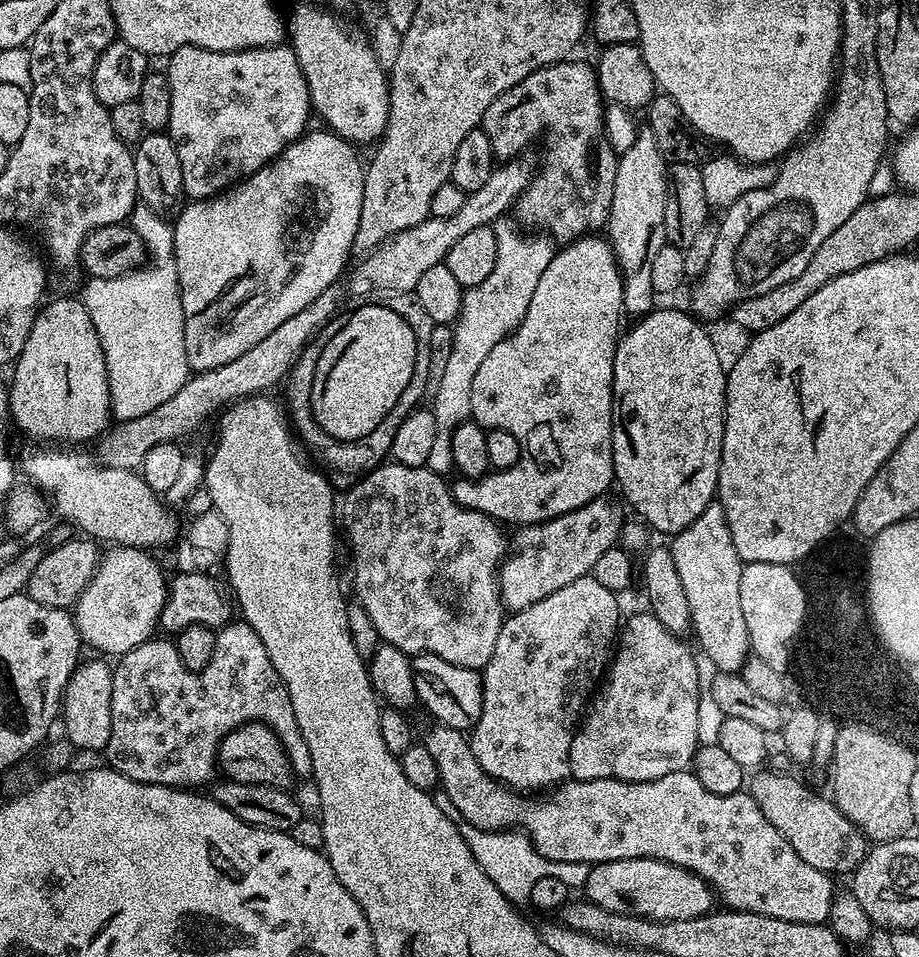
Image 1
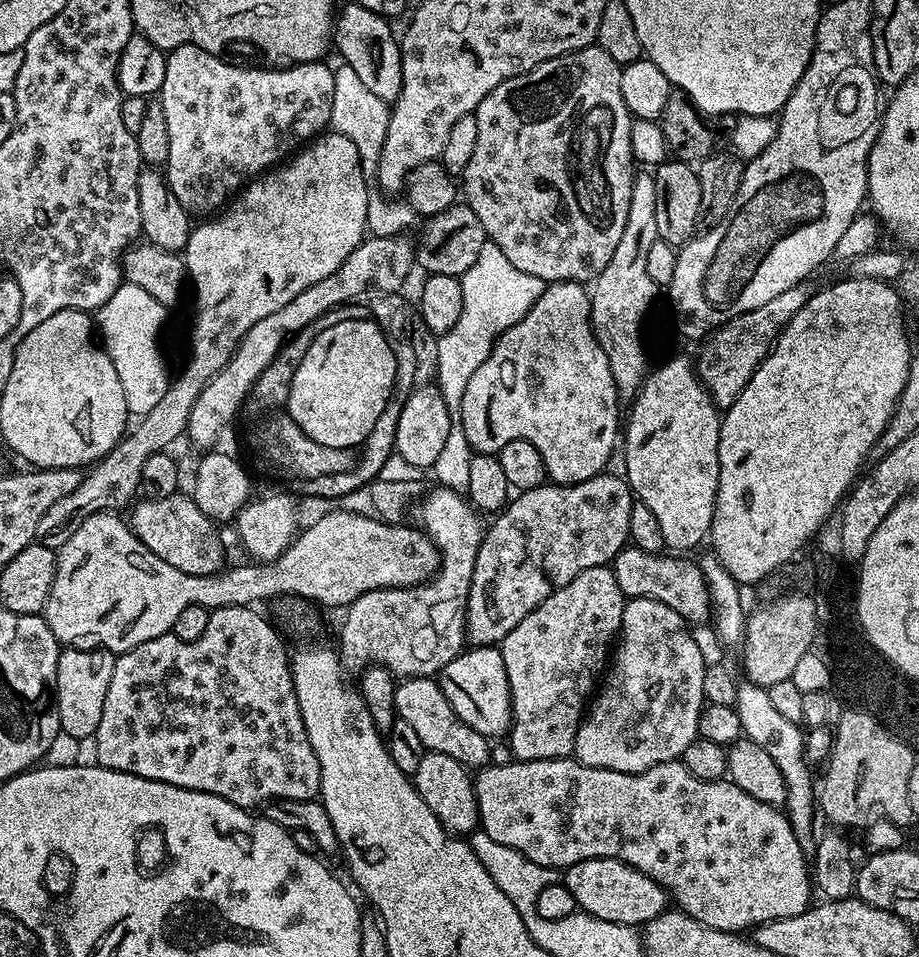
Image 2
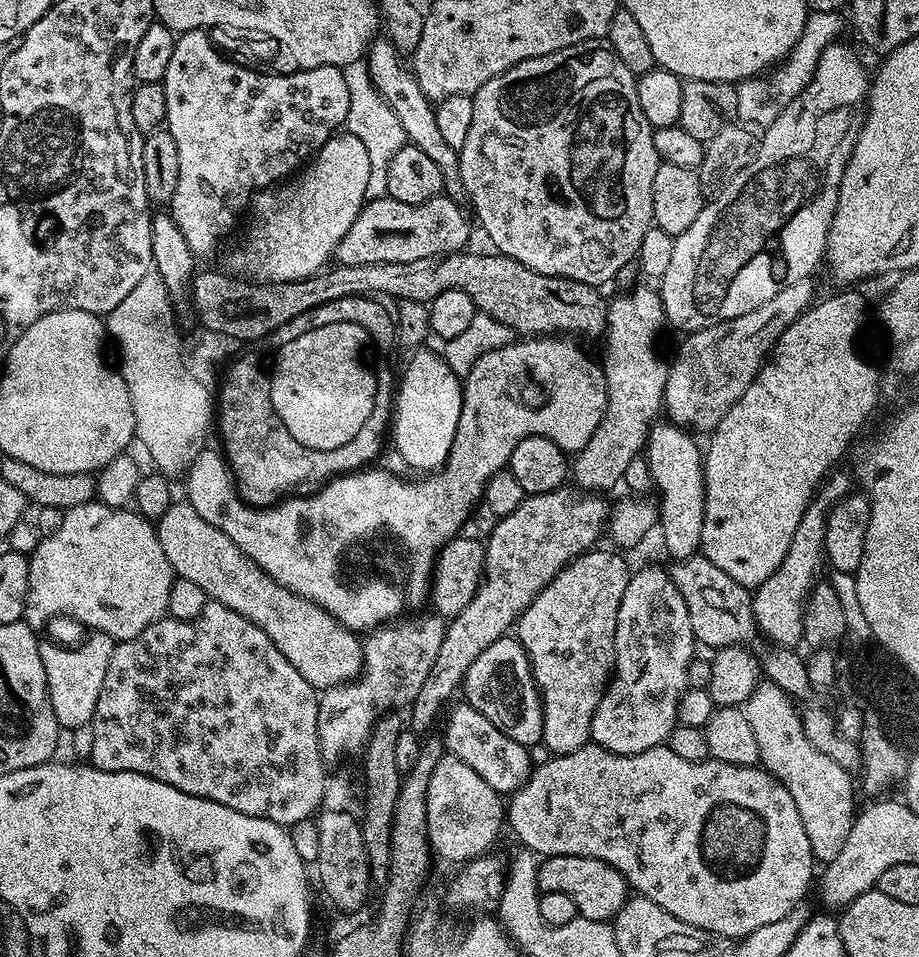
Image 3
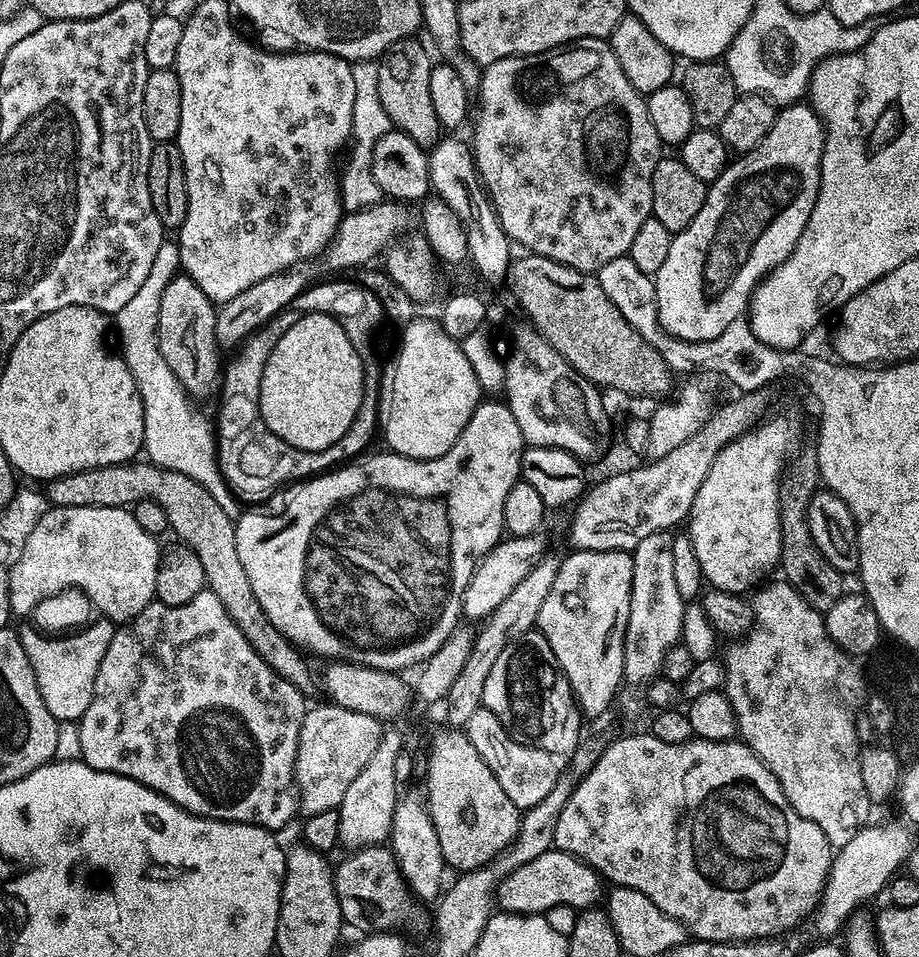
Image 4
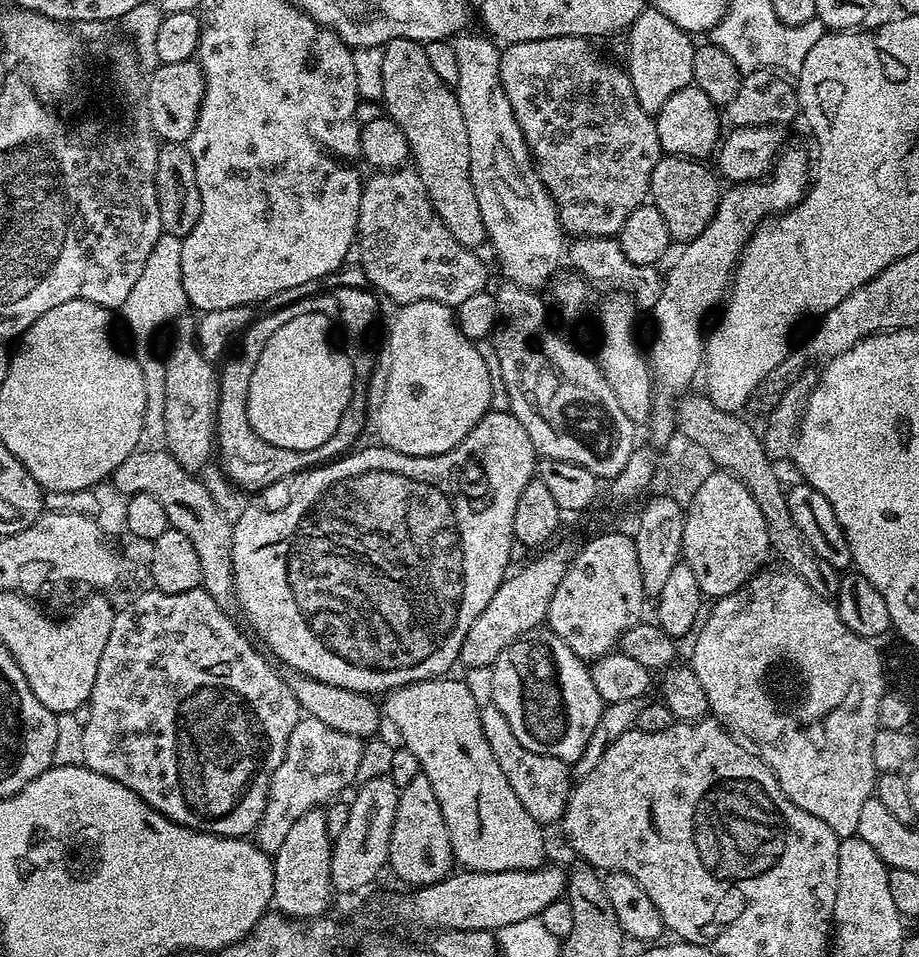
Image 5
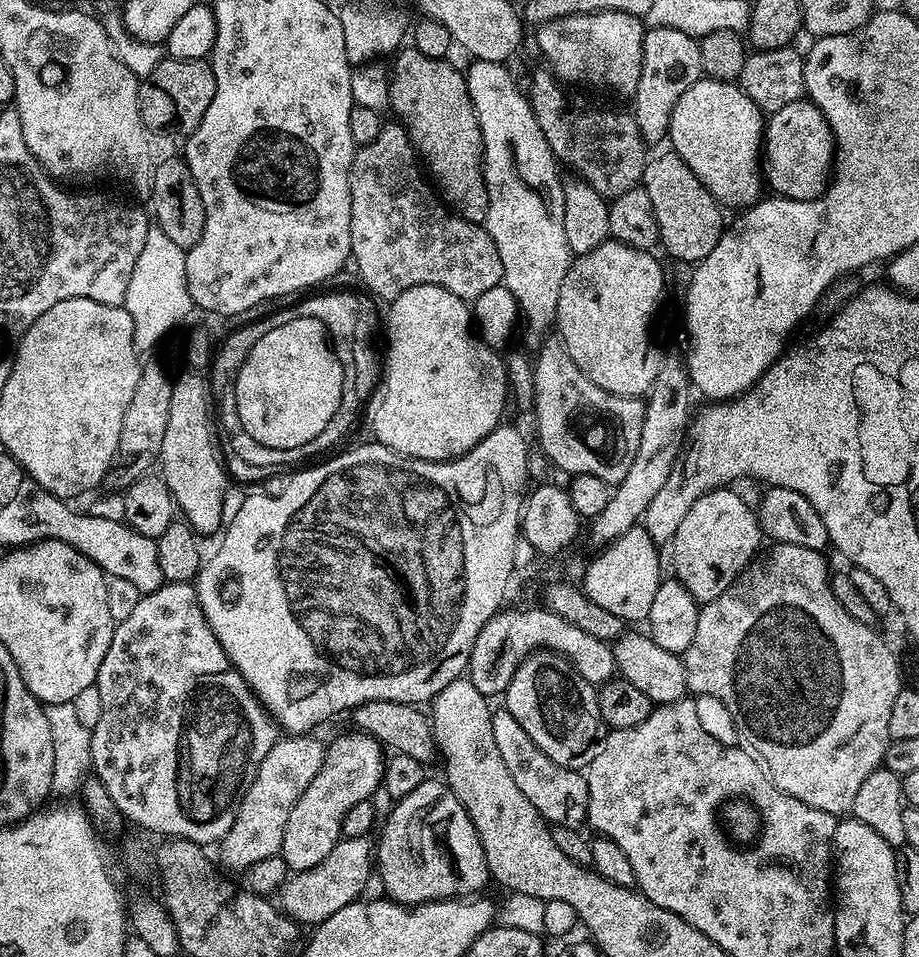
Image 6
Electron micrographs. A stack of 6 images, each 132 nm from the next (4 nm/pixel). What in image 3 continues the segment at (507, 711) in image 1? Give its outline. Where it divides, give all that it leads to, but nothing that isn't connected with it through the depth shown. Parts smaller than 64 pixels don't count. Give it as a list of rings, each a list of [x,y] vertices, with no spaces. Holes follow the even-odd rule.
[[[591,550],[581,553],[576,559],[569,561],[567,565],[553,580],[545,586],[544,589],[530,602],[529,606],[514,625],[514,635],[520,641],[522,647],[526,650],[528,660],[532,664],[532,676],[536,680],[536,687],[540,689],[540,701],[544,707],[544,739],[543,747],[549,748],[549,753],[557,756],[565,756],[574,750],[578,750],[584,744],[589,743],[592,734],[592,719],[594,718],[594,710],[598,710],[598,702],[602,698],[604,689],[608,687],[614,665],[616,663],[616,651],[614,650],[614,634],[618,626],[618,610],[622,606],[622,594],[626,594],[626,586],[628,585],[628,577],[630,575],[630,567],[616,552],[598,552],[599,550]]]

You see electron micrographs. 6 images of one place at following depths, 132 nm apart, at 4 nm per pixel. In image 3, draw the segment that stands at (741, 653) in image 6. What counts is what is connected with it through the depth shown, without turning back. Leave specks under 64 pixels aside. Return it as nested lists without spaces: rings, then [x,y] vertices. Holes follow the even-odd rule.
[[[761,682],[750,694],[748,703],[743,705],[746,718],[754,729],[754,738],[758,741],[760,764],[765,772],[779,780],[782,786],[794,798],[798,806],[798,818],[806,826],[806,838],[810,838],[810,850],[817,861],[827,862],[838,858],[838,850],[850,835],[850,826],[858,815],[856,792],[852,789],[853,773],[842,770],[834,758],[826,758],[806,738],[802,730],[800,712],[794,700],[776,684]]]

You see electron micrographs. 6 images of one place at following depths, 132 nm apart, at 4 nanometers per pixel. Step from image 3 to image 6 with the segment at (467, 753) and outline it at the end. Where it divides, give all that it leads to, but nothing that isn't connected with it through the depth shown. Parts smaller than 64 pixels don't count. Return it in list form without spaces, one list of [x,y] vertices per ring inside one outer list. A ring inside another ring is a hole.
[[[497,707],[492,714],[492,729],[494,730],[494,743],[502,753],[502,762],[506,762],[506,770],[510,770],[510,778],[514,778],[514,786],[530,798],[530,806],[538,810],[543,820],[549,825],[575,828],[585,827],[588,819],[588,777],[583,771],[566,766],[558,766],[518,726],[518,718],[508,712],[507,707]]]

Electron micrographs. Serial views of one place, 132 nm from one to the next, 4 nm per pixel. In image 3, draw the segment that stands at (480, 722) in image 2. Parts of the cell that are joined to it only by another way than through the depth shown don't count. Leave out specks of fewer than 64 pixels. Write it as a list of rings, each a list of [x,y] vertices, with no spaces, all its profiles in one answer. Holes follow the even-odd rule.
[[[504,635],[483,650],[466,670],[462,683],[463,699],[478,714],[486,714],[506,738],[525,746],[539,745],[544,739],[544,707],[540,701],[540,689],[532,676],[532,664],[526,650],[515,635]]]

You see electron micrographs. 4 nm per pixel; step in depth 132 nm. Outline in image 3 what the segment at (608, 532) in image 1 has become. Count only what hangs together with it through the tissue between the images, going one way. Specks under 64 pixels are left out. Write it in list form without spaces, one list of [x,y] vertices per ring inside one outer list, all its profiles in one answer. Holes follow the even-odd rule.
[[[561,486],[548,491],[546,495],[527,495],[514,513],[496,522],[484,544],[481,584],[466,609],[460,611],[445,627],[434,665],[410,705],[409,731],[419,736],[427,735],[440,710],[443,711],[444,702],[448,699],[451,701],[454,692],[459,691],[466,670],[475,658],[492,642],[507,635],[530,602],[569,561],[597,545],[595,542],[600,534],[603,535],[604,525],[610,515],[609,503],[604,499],[597,493]]]

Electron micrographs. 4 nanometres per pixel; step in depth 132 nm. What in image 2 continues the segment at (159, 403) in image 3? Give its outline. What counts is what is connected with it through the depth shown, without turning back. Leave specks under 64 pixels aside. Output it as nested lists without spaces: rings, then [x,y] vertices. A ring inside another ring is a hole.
[[[127,282],[95,313],[98,336],[102,347],[108,353],[114,370],[118,370],[118,382],[122,382],[122,394],[126,394],[126,406],[133,417],[145,416],[162,394],[166,394],[170,383],[170,372],[160,357],[160,327],[164,324],[166,310],[152,300],[146,290]]]

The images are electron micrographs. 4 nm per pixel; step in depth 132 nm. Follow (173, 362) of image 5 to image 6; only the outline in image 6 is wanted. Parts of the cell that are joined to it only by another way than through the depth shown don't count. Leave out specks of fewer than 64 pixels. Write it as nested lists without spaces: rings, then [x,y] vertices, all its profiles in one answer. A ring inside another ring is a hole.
[[[184,370],[172,381],[174,394],[170,397],[170,418],[166,422],[166,435],[162,437],[158,468],[183,519],[193,532],[204,537],[211,532],[219,533],[224,524],[222,500],[230,487],[230,476],[225,461],[222,458],[220,461],[220,448],[212,429],[214,408],[210,403],[210,384],[200,376],[203,375]]]

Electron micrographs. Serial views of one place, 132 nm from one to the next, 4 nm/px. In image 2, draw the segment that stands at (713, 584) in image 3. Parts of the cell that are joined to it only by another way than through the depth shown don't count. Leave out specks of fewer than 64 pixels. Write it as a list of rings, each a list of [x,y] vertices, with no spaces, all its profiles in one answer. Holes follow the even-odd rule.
[[[626,546],[613,558],[610,567],[619,589],[627,599],[650,597],[665,602],[685,623],[705,625],[711,619],[712,600],[708,583],[701,574],[700,565],[684,556],[646,552],[635,546]]]

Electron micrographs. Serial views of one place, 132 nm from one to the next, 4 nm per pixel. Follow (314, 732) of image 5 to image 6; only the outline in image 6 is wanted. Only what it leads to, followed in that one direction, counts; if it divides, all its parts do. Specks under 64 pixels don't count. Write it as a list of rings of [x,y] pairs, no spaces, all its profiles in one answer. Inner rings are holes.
[[[312,734],[285,735],[277,739],[270,754],[262,758],[262,766],[258,766],[258,774],[254,782],[250,782],[246,798],[242,798],[238,806],[234,826],[230,826],[230,830],[218,845],[220,860],[226,867],[247,870],[250,866],[262,862],[262,858],[280,855],[286,818],[290,818],[294,802],[302,798],[302,790],[306,790],[306,786],[314,782],[314,774],[322,770],[326,744],[314,737]]]

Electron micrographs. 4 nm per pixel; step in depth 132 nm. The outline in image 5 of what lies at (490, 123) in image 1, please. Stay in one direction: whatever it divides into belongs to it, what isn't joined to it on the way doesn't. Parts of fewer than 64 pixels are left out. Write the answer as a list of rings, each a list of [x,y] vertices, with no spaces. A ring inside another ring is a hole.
[[[563,36],[562,38],[546,38],[534,42],[518,42],[509,44],[500,54],[500,77],[502,86],[506,90],[506,98],[510,100],[510,110],[514,110],[514,118],[518,118],[518,126],[528,143],[528,151],[536,165],[536,171],[540,173],[540,180],[548,187],[552,195],[552,201],[556,203],[556,209],[560,215],[560,227],[569,237],[581,236],[610,236],[619,237],[622,230],[622,222],[630,218],[630,214],[649,199],[648,187],[654,174],[654,166],[660,161],[662,149],[656,121],[642,106],[638,106],[638,98],[634,94],[634,86],[630,82],[627,71],[616,64],[611,64],[604,56],[599,56],[592,49],[593,41],[582,36]]]

